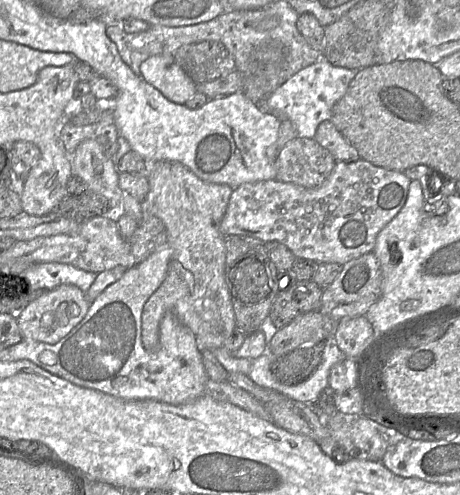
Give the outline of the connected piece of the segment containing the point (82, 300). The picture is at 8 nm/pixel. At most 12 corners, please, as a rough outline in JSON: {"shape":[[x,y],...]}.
{"shape":[[69,284],[37,294],[16,315],[23,338],[55,344],[86,316]]}

